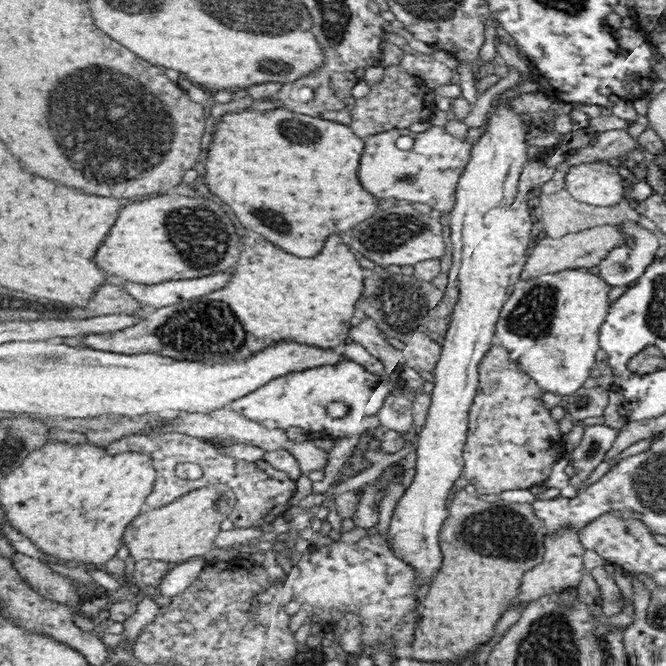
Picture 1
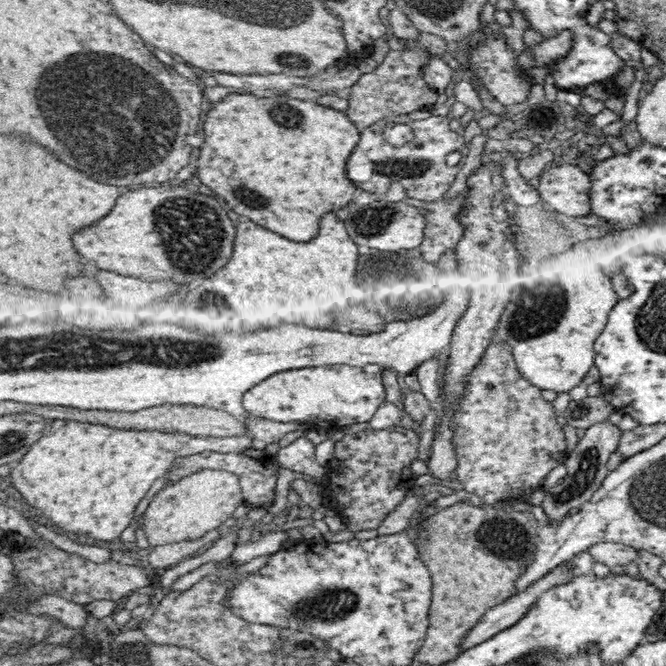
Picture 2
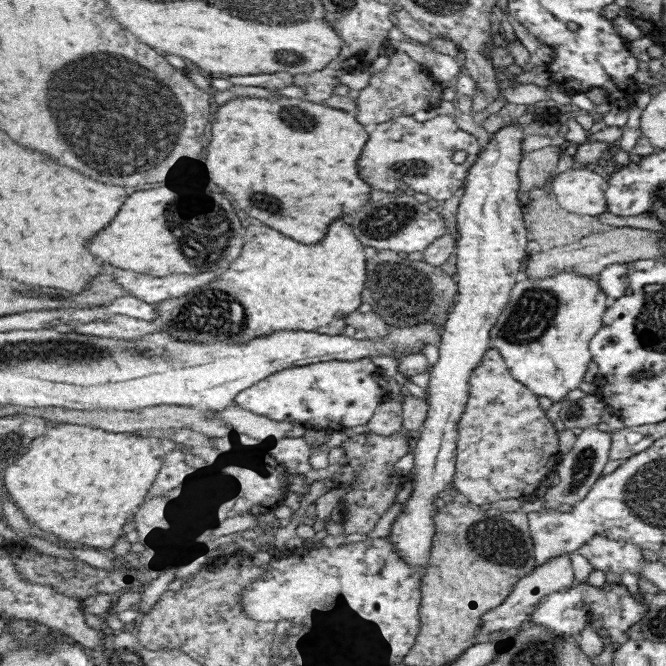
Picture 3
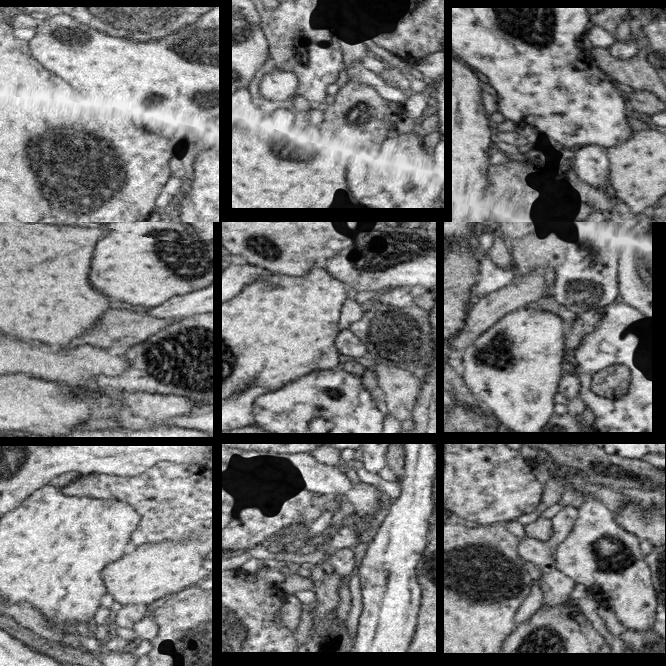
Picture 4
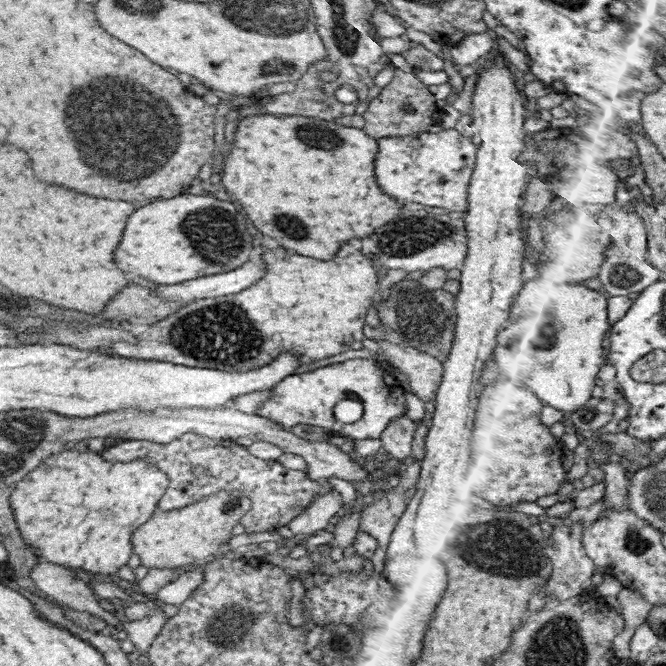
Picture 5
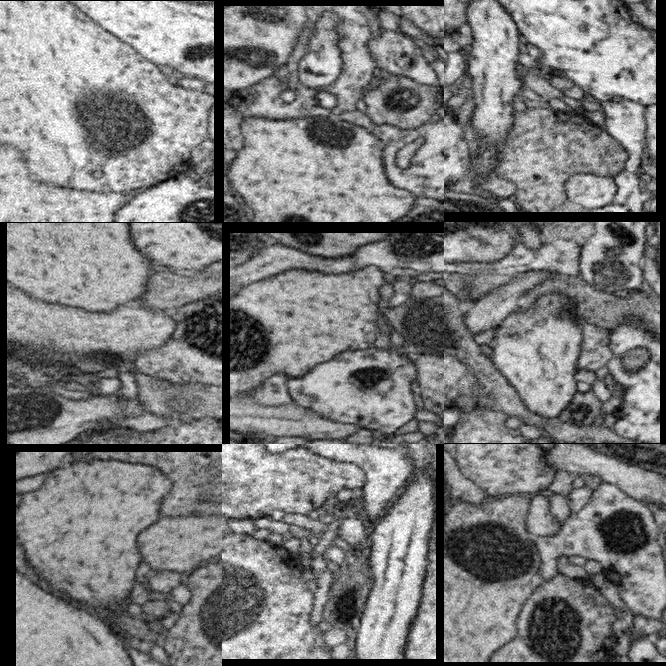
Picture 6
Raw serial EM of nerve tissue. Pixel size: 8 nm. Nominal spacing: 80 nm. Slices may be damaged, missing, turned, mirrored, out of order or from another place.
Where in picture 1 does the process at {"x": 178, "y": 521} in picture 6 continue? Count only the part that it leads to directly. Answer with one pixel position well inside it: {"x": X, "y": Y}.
{"x": 185, "y": 530}

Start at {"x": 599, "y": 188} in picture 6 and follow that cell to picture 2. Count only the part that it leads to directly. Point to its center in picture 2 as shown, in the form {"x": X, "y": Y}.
{"x": 569, "y": 189}

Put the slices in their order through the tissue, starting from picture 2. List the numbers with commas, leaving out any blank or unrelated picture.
2, 3, 1, 5, 4, 6

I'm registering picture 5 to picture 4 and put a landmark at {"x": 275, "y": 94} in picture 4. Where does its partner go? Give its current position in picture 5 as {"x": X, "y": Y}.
{"x": 322, "y": 84}

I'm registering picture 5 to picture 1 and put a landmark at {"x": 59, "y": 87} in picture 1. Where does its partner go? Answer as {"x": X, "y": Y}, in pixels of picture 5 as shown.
{"x": 70, "y": 89}

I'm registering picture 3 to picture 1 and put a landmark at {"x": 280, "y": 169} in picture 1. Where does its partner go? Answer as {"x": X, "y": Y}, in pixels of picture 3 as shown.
{"x": 286, "y": 159}

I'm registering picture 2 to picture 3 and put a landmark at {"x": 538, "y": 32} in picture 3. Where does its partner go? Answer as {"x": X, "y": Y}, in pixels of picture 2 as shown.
{"x": 532, "y": 33}

